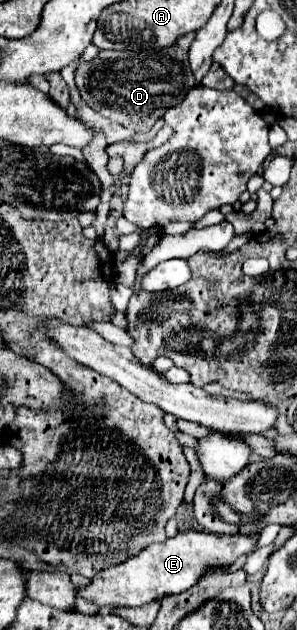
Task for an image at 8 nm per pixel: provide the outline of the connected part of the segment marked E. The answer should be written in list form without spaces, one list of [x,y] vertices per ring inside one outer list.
[[[185,530],[185,532],[179,532],[175,538],[167,538],[161,544],[147,546],[145,550],[141,550],[137,556],[129,558],[123,564],[99,570],[85,588],[75,590],[75,596],[99,608],[143,606],[145,602],[189,590],[209,568],[233,564],[241,554],[251,552],[255,542],[257,542],[257,536],[255,538],[245,536],[245,534],[219,536],[219,534],[209,534],[209,532]]]

